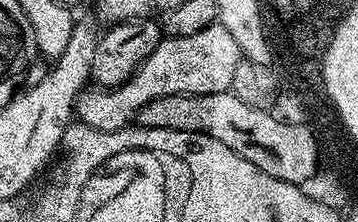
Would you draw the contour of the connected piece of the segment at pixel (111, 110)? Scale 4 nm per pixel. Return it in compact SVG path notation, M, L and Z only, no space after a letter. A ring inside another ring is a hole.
M220 23L212 24L199 34L190 36L171 36L162 39L161 45L153 52L136 74L126 84L120 84L117 88L98 88L96 86L86 87L77 97L75 105L75 116L80 123L99 130L116 134L128 120L136 117L137 111L148 100L163 98L171 94L187 94L198 96L199 94L211 94L218 91L217 76L209 72L222 64L222 85L229 86L233 82L233 68L242 63L241 48L227 34L227 30Z

